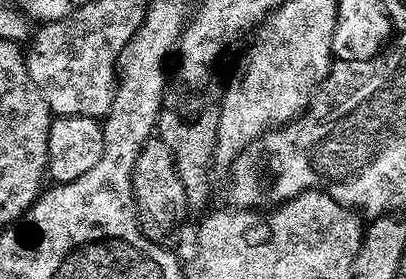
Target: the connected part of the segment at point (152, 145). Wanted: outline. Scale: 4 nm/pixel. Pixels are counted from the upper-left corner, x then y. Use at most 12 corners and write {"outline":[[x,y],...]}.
{"outline":[[152,139],[133,163],[140,229],[167,243],[189,210],[171,149]]}

